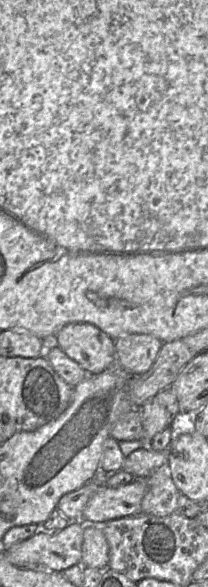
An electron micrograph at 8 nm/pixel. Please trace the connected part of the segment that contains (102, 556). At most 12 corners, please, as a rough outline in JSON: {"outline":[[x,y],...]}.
{"outline":[[86,522],[83,567],[108,567],[109,546],[100,525]]}

